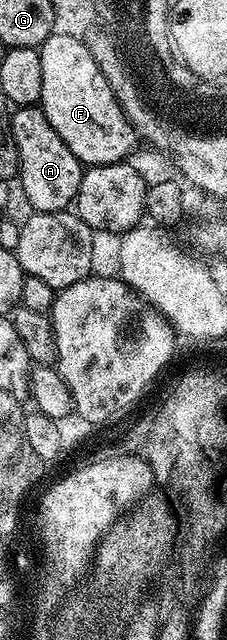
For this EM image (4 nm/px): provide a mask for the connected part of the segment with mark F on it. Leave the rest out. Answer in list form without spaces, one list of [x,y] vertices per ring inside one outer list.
[[[52,32],[38,48],[41,58],[41,98],[45,118],[61,134],[65,146],[84,166],[118,164],[137,148],[135,129],[110,89],[105,75],[82,39]]]

